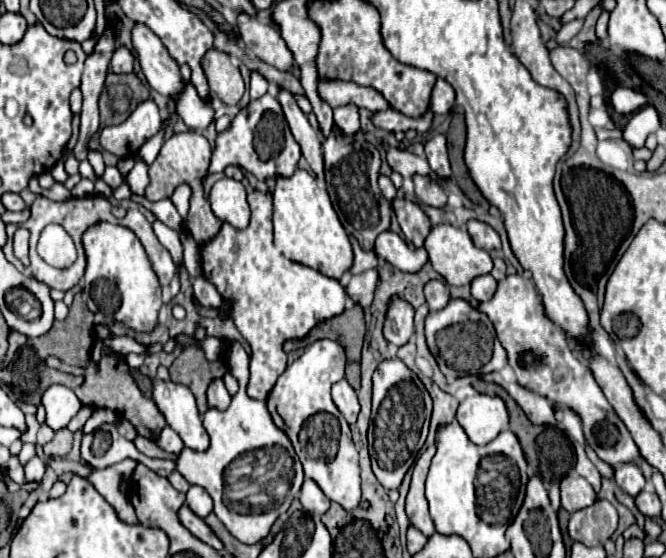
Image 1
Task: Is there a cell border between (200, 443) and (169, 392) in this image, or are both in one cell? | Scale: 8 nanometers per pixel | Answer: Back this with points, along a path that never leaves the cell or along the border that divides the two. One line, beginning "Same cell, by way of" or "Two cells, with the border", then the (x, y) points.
Same cell, by way of (190, 417)

